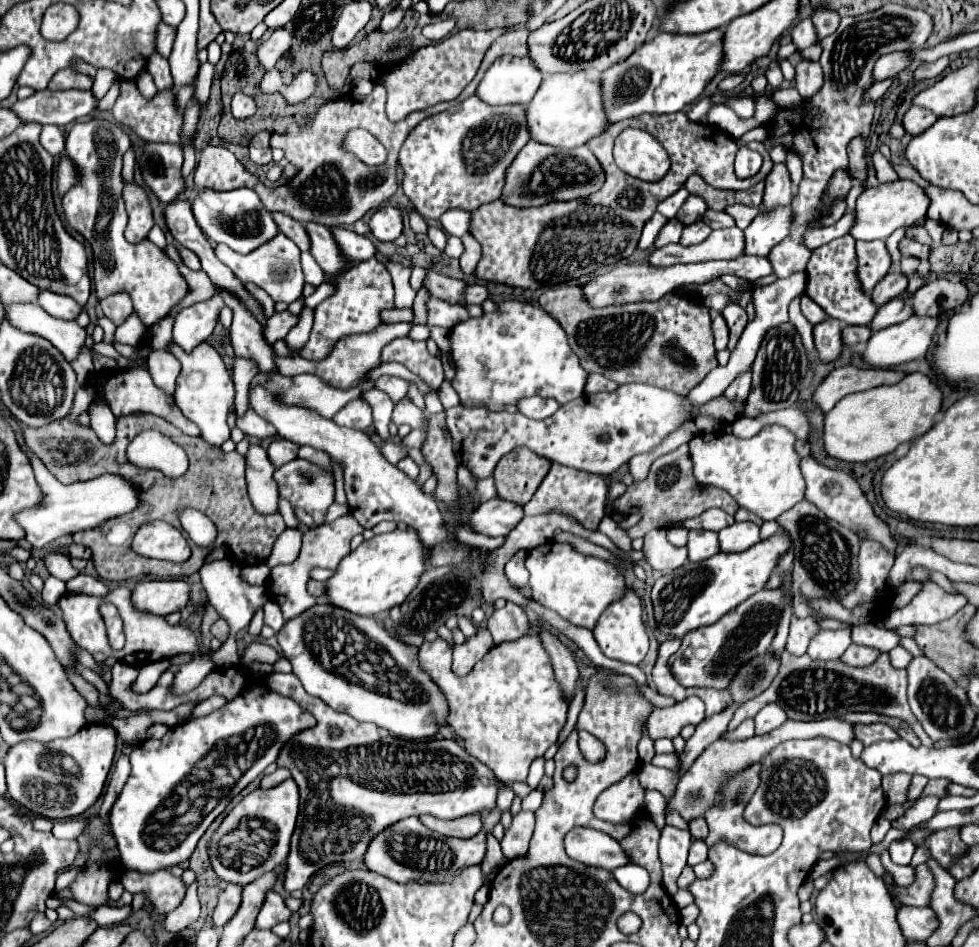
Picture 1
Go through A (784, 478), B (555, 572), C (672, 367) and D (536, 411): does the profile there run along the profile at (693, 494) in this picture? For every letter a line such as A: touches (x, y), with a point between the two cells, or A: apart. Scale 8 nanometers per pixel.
A: touches (709, 484)
B: apart
C: apart
D: apart

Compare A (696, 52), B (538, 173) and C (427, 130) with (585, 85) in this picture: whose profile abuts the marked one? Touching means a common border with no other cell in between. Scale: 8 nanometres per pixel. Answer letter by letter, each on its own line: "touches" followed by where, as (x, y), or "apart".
A: touches (601, 100)
B: touches (556, 146)
C: touches (526, 123)

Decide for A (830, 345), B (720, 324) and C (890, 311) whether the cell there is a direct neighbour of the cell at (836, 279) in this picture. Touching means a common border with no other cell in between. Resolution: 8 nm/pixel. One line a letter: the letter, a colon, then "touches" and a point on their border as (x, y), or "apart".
A: touches (836, 319)
B: apart
C: touches (873, 316)

